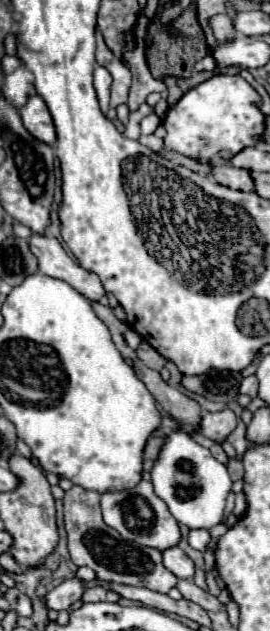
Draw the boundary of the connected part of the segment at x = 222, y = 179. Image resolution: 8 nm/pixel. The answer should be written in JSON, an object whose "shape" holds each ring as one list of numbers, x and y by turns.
{"shape":[[214,165,210,173,220,185,226,185,226,187,238,189,238,191,254,191,252,177,246,169,236,169,230,165]]}

